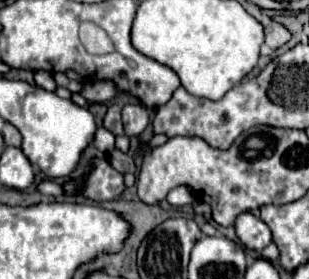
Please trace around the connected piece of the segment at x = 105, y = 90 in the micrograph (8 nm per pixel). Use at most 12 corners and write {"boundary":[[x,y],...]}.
{"boundary":[[87,82],[81,90],[89,102],[115,96],[111,82]]}

